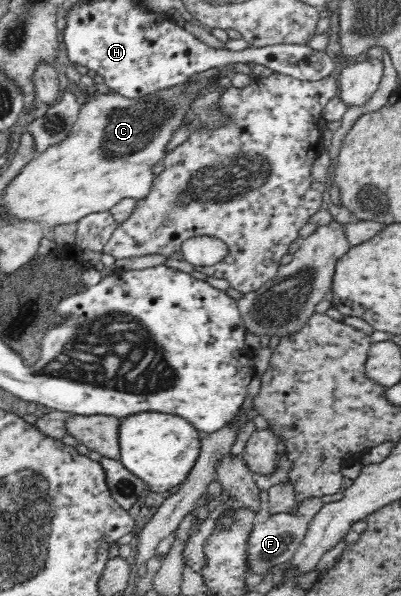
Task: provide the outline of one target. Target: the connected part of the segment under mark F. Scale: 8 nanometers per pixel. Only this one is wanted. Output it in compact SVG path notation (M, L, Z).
M312 497L298 503L294 512L277 513L271 515L263 523L254 524L247 543L248 562L250 562L249 573L264 575L276 566L290 561L304 541L309 523L314 516L322 509L324 503L321 498Z

